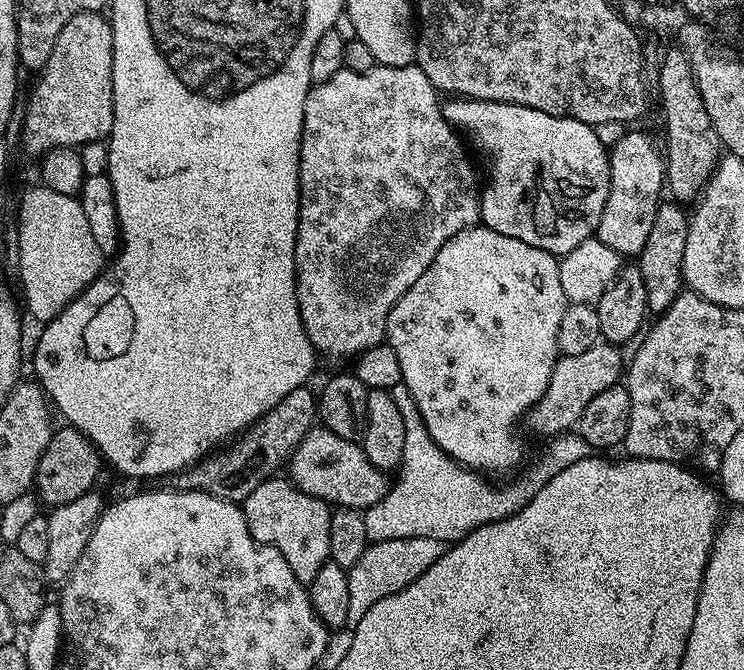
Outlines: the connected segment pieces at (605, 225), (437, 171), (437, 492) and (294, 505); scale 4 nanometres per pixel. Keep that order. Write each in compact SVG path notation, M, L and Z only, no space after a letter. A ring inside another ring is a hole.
M625 131L608 154L610 166L610 190L606 194L606 206L602 206L602 218L596 227L595 239L606 242L621 258L639 257L646 237L654 226L654 218L662 203L660 191L666 188L666 160L661 149L644 132Z
M415 63L404 66L377 64L365 72L355 72L343 67L334 78L321 84L313 84L304 103L302 138L300 139L300 217L296 235L296 293L302 326L308 342L321 357L344 360L347 356L359 357L361 352L372 348L385 339L390 310L410 286L430 266L430 262L442 250L442 246L463 228L475 228L480 224L481 185L476 184L476 168L460 145L457 135L444 116L441 97L435 86L422 74Z
M403 382L390 391L398 411L402 413L402 423L406 426L406 443L398 469L400 477L394 480L388 493L373 508L363 513L365 532L372 542L419 537L436 538L445 542L458 541L478 526L486 526L490 522L498 522L518 514L518 510L529 504L534 494L538 494L538 490L542 490L542 486L546 486L546 482L550 482L554 474L562 474L566 466L574 466L574 462L582 462L590 455L588 443L575 431L569 430L551 437L545 443L548 445L545 446L544 453L512 478L517 480L509 479L504 482L509 484L495 488L492 485L495 483L489 482L481 473L459 464L436 445L422 422L422 414L418 414L418 402L414 402L414 394L410 394Z
M287 478L264 480L253 492L242 501L244 517L248 529L259 544L274 546L287 565L294 572L294 578L300 584L308 585L322 570L329 560L330 524L332 512L329 505L316 496L298 490L295 484ZM281 479L281 480L280 480Z

